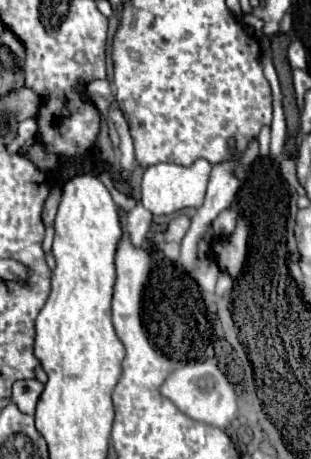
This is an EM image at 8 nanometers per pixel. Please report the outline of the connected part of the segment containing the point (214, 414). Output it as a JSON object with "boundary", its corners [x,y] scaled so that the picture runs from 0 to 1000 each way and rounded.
{"boundary":[[[675,780],[662,789],[630,789],[572,802],[553,810],[527,837],[521,837],[521,858],[547,867],[572,893],[585,893],[598,906],[611,906],[630,919],[656,919],[675,928],[695,928],[707,937],[733,932],[765,898],[765,876],[759,876],[759,854],[733,824],[714,815],[714,806],[695,793],[695,780]]]}

